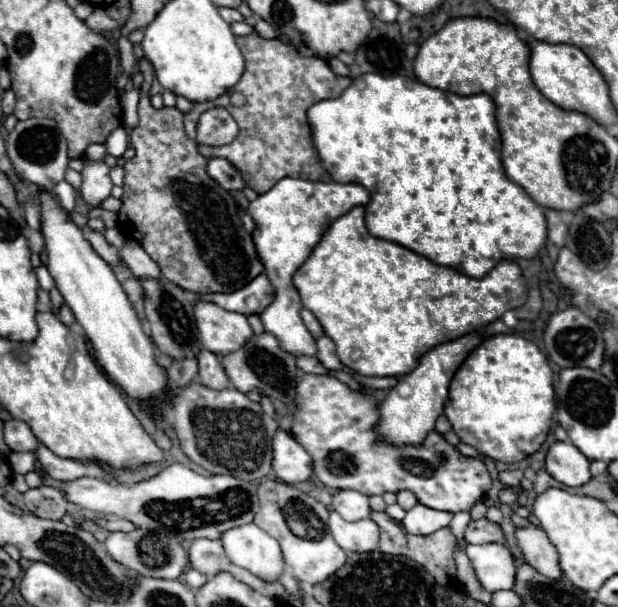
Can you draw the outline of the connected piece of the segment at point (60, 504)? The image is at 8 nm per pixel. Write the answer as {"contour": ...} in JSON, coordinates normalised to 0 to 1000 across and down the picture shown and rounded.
{"contour":[[[83,801],[44,807],[37,814],[37,827],[50,847],[63,853],[79,853],[79,857],[95,857],[108,843],[108,830],[112,830],[102,811]]]}

